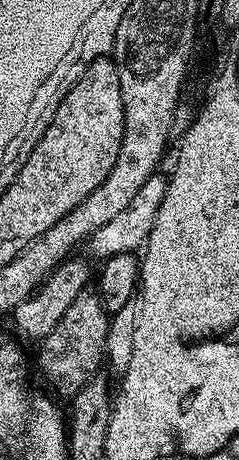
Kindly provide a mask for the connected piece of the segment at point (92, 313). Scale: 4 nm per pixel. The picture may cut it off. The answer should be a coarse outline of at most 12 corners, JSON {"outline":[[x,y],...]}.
{"outline":[[85,289],[44,337],[40,371],[65,397],[101,370],[110,315]]}

